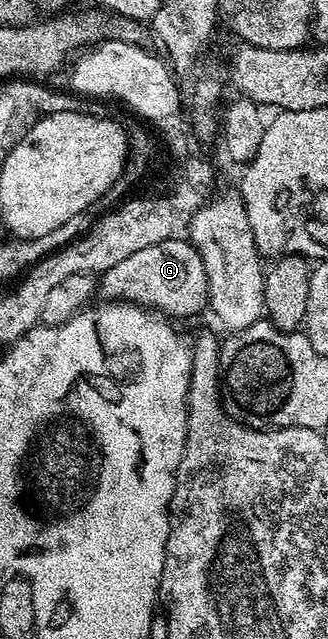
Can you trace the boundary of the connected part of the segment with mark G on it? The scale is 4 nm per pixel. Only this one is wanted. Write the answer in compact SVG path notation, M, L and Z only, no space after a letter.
M179 239L145 246L145 250L137 250L137 254L129 254L129 258L117 262L117 266L102 273L97 284L98 295L111 302L142 304L168 318L195 316L202 308L206 309L209 301L205 262L190 239Z

